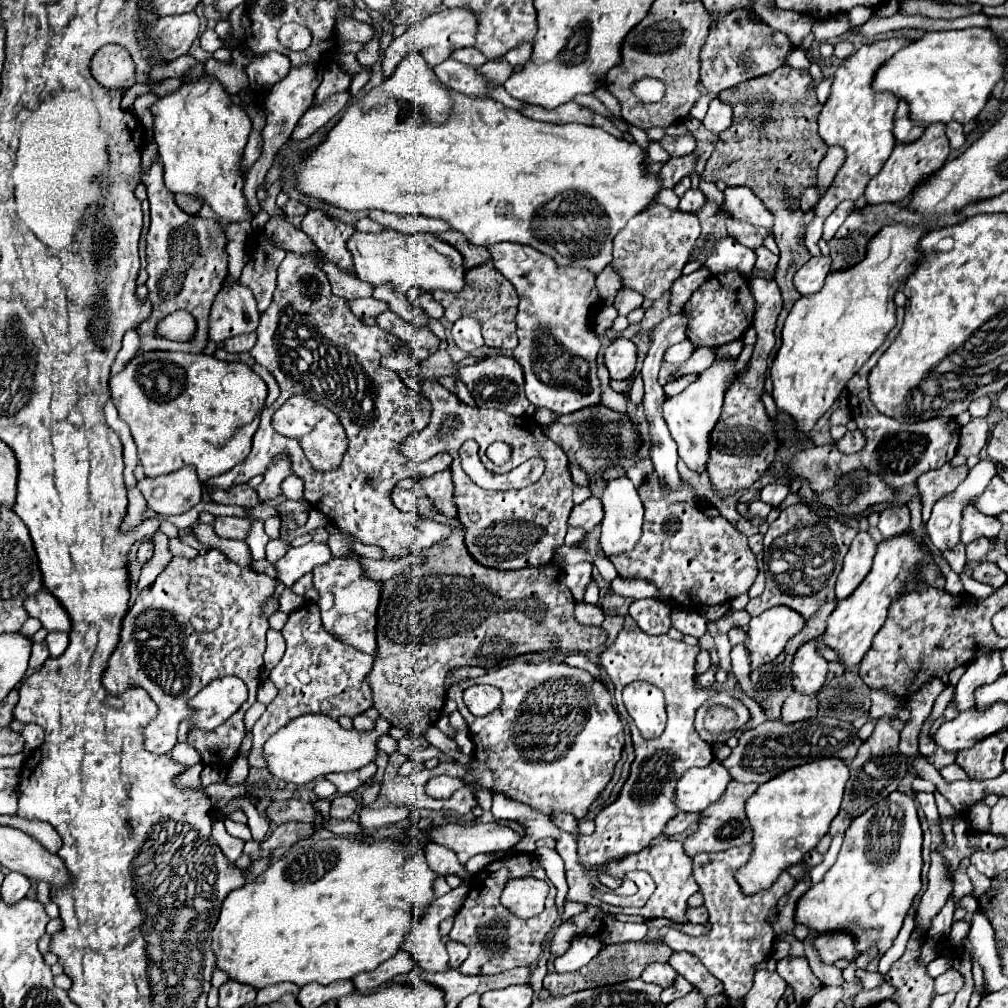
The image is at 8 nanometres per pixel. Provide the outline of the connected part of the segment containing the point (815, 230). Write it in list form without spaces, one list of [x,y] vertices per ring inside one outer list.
[[[815,218],[807,230],[805,230],[805,244],[807,244],[807,250],[811,252],[811,256],[819,256],[819,248],[817,248],[817,242],[821,240],[821,228],[823,228],[823,218]]]

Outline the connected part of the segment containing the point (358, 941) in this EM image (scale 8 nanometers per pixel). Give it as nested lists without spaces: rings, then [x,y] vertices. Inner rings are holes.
[[[331,838],[311,846],[295,846],[253,882],[229,892],[223,900],[211,944],[217,968],[231,980],[253,986],[255,990],[279,982],[293,982],[297,986],[317,982],[325,986],[369,972],[399,950],[399,944],[413,928],[417,914],[425,912],[427,904],[435,900],[435,876],[437,874],[427,866],[423,848],[409,842]]]

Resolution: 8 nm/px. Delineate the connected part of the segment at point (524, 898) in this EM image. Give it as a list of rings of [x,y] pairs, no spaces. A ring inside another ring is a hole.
[[[517,878],[509,880],[505,892],[501,894],[501,902],[519,918],[531,918],[543,910],[549,886],[538,879]]]

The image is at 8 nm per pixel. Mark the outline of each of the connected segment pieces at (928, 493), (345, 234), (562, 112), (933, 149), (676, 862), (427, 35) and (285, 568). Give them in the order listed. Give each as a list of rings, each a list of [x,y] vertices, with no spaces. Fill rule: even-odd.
[[[945,464],[933,472],[925,472],[925,476],[919,476],[917,488],[921,492],[921,502],[923,502],[923,522],[929,520],[931,506],[939,498],[955,492],[955,488],[965,480],[967,472],[969,472],[967,464],[963,464],[963,466]]]
[[[309,210],[303,218],[301,230],[311,236],[321,257],[333,262],[339,268],[349,268],[349,250],[345,248],[345,240],[355,232],[353,226],[347,226],[337,220],[329,220],[319,210]]]
[[[569,102],[569,104],[565,104],[561,108],[555,108],[555,110],[545,110],[545,108],[537,108],[537,106],[525,106],[523,114],[533,118],[533,120],[551,122],[551,124],[577,122],[577,124],[585,124],[585,126],[597,126],[597,128],[603,128],[605,132],[613,134],[615,138],[623,138],[623,132],[609,118],[599,116],[599,114],[591,112],[589,108],[579,106],[577,102]]]
[[[933,124],[933,128],[927,128],[919,140],[913,144],[905,144],[905,148],[897,148],[891,152],[889,160],[885,162],[883,170],[869,180],[865,188],[865,200],[871,206],[883,204],[883,202],[901,202],[903,198],[911,196],[911,192],[923,184],[931,174],[935,174],[949,156],[949,144],[945,140],[945,124]]]
[[[663,840],[661,844],[657,846],[651,846],[647,848],[645,852],[639,852],[639,856],[627,856],[625,860],[614,860],[609,862],[601,868],[608,868],[608,870],[616,870],[616,878],[622,879],[624,875],[633,870],[645,870],[653,876],[657,888],[653,892],[653,896],[649,898],[649,902],[643,906],[643,908],[637,908],[633,910],[633,914],[643,914],[647,920],[651,918],[667,918],[671,922],[687,922],[687,898],[691,894],[695,894],[699,888],[697,888],[697,882],[693,878],[693,866],[691,866],[691,858],[685,856],[683,848],[681,848],[681,842],[677,840]]]
[[[445,8],[437,14],[431,14],[423,22],[411,26],[403,36],[395,38],[395,42],[391,42],[387,46],[385,56],[383,56],[383,76],[389,78],[395,72],[397,64],[411,52],[419,52],[425,58],[425,62],[429,64],[429,68],[435,68],[437,64],[447,60],[453,50],[473,46],[473,32],[475,30],[477,30],[477,20],[473,20],[473,14],[467,8],[453,8],[453,10]]]
[[[309,542],[299,548],[289,548],[289,552],[277,560],[277,580],[291,588],[301,576],[313,572],[315,566],[325,564],[331,560],[329,546],[323,542]]]

